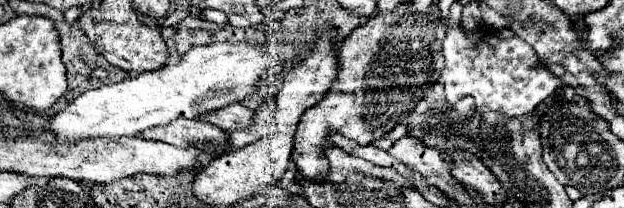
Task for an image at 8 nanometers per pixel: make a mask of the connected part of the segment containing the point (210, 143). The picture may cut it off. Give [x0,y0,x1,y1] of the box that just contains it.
[135,119,229,157]

